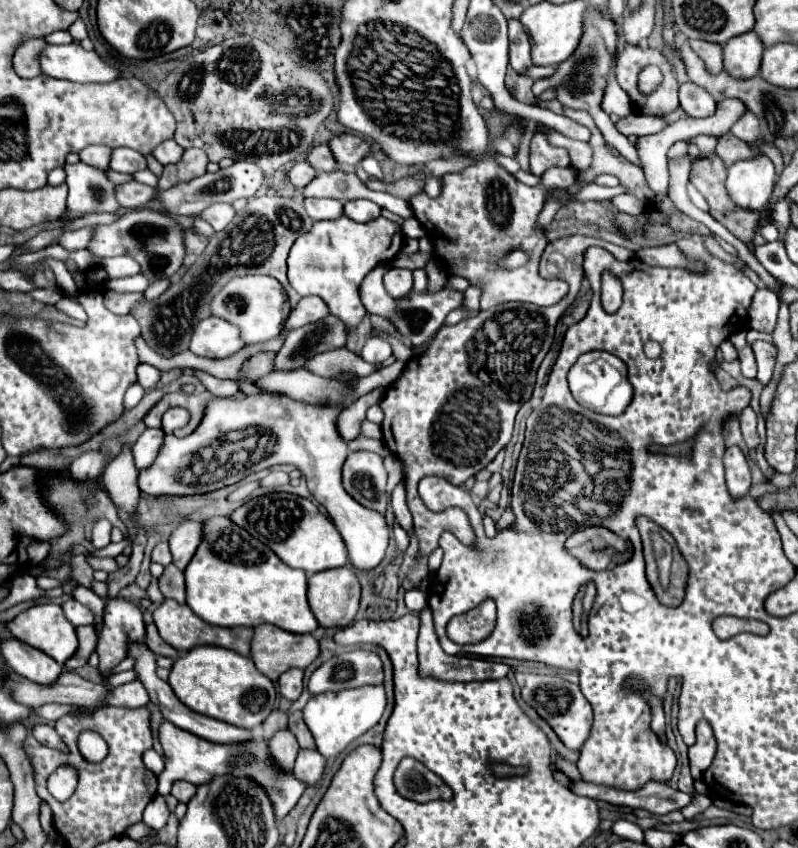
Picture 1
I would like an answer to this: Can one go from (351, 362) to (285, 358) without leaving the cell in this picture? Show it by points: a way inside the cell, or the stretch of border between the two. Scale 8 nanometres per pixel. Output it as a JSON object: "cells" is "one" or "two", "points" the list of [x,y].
{"cells":"two","points":[[302,367],[305,362],[305,358],[308,358],[309,356],[314,356],[315,354],[321,352],[336,350],[345,347]]}

